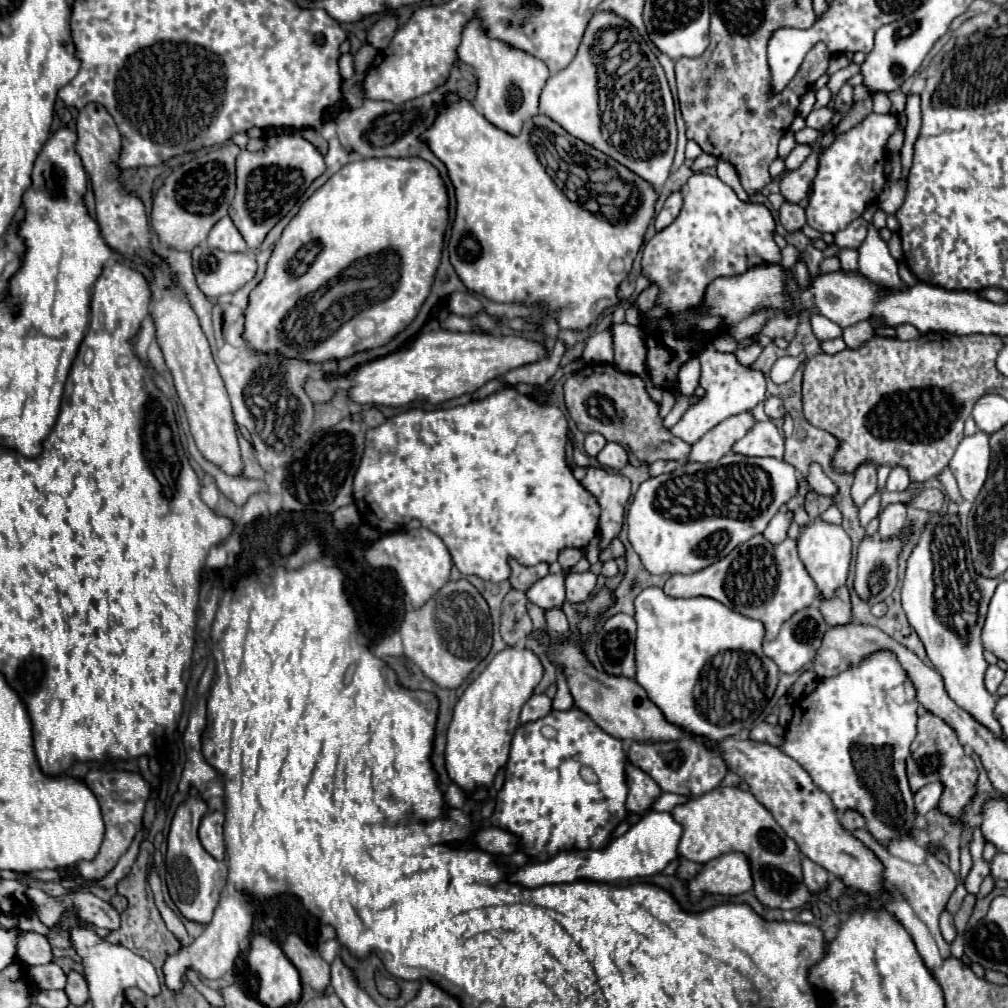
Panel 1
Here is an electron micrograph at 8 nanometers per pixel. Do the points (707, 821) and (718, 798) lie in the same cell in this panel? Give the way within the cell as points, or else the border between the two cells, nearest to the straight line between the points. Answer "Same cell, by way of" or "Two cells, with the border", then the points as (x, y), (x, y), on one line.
Same cell, by way of (716, 812)

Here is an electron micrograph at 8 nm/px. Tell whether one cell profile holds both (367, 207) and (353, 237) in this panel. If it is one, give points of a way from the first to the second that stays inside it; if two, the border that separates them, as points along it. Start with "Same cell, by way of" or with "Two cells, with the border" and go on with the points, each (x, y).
Same cell, by way of (357, 221)

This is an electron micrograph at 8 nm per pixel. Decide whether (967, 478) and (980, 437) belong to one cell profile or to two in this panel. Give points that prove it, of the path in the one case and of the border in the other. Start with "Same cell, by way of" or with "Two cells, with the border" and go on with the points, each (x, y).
Same cell, by way of (978, 459)

